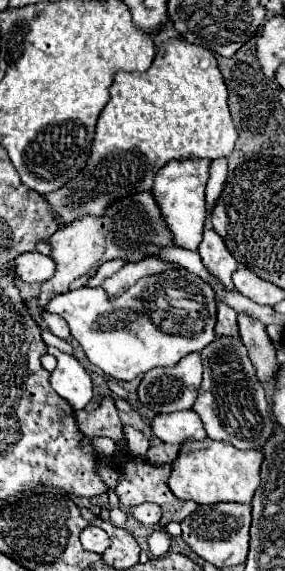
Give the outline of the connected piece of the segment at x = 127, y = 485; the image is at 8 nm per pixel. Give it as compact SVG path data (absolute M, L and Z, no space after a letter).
M125 455L125 465L119 467L121 471L121 479L115 487L115 493L119 495L119 503L123 507L135 507L135 505L141 505L141 503L157 503L161 509L163 509L163 517L159 521L161 527L165 527L169 521L183 521L189 513L193 513L197 509L197 503L195 501L181 501L177 499L169 485L167 485L167 479L169 479L169 465L151 465L151 463L143 463L143 461L135 461L135 457L131 455Z

